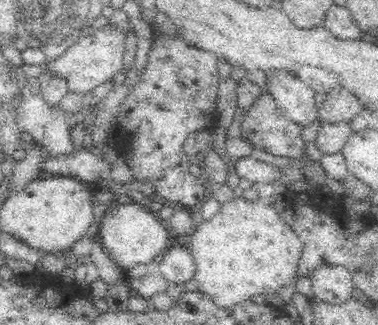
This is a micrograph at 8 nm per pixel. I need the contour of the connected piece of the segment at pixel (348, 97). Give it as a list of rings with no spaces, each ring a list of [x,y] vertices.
[[[335,85],[324,93],[324,102],[319,106],[319,119],[323,123],[351,123],[360,113],[362,103],[358,94],[348,86]]]

